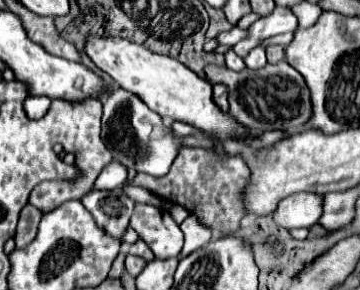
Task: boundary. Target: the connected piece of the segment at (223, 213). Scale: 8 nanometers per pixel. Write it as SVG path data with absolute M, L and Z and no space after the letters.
M180 147L170 171L164 177L152 177L144 173L136 173L134 179L128 179L124 185L140 185L150 189L154 195L182 205L188 211L194 211L198 219L210 229L218 229L224 235L234 233L238 229L240 219L246 215L242 191L250 183L250 169L240 155L232 155L230 159L222 159L222 155L214 155L212 151L198 147Z

